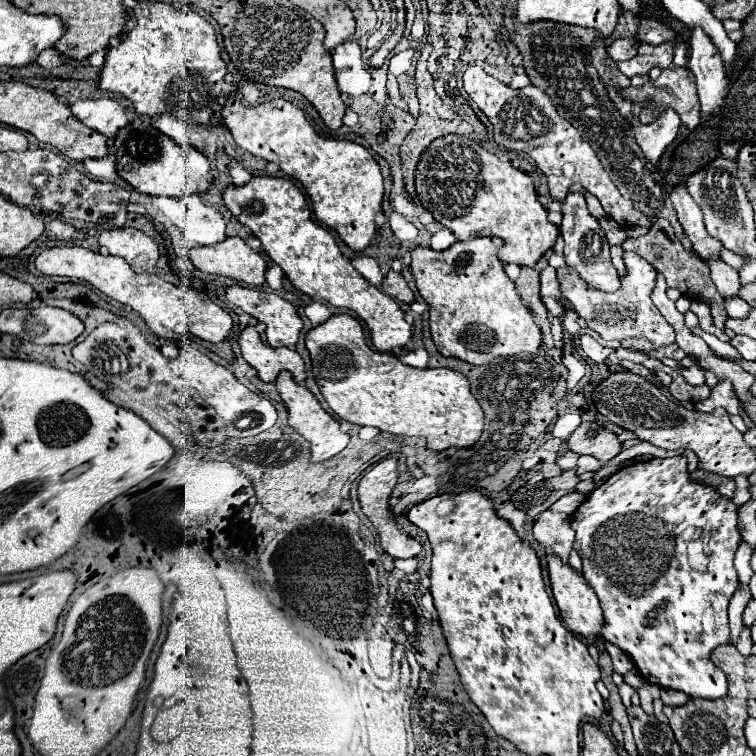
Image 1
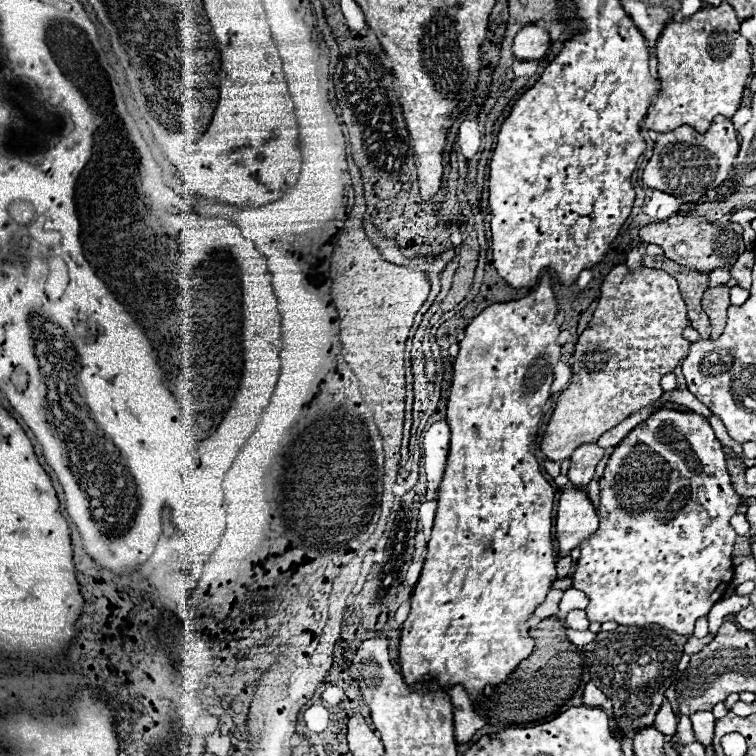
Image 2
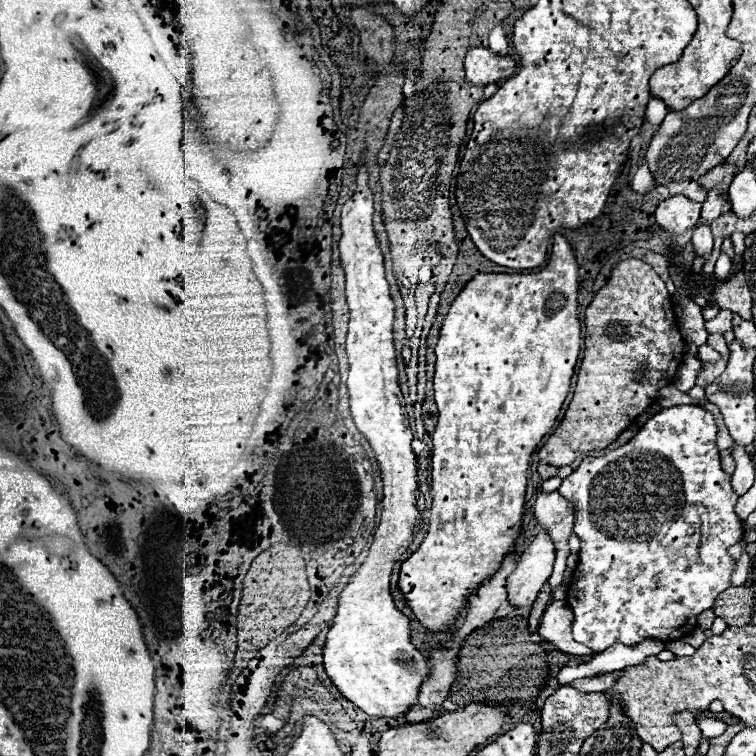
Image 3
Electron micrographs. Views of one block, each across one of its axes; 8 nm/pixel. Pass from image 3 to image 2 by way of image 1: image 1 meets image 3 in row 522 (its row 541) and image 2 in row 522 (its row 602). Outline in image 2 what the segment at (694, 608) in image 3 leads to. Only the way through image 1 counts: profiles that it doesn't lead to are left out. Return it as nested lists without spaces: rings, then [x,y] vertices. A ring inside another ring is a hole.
[[[660,408],[654,416],[648,420],[640,422],[612,452],[606,464],[606,472],[600,478],[600,506],[596,508],[600,516],[600,528],[580,544],[580,558],[578,558],[578,568],[572,576],[574,588],[582,590],[588,598],[590,604],[586,608],[588,620],[590,622],[618,622],[620,626],[648,626],[648,624],[660,624],[672,632],[690,636],[694,630],[694,622],[700,616],[706,616],[710,608],[722,598],[726,592],[726,584],[730,584],[734,570],[732,570],[732,546],[736,540],[736,532],[730,528],[730,518],[736,514],[736,508],[740,504],[740,496],[732,488],[728,470],[726,470],[726,458],[722,452],[722,446],[718,438],[714,436],[714,430],[710,428],[708,420],[700,414],[686,414],[686,412],[676,412],[670,408]]]

